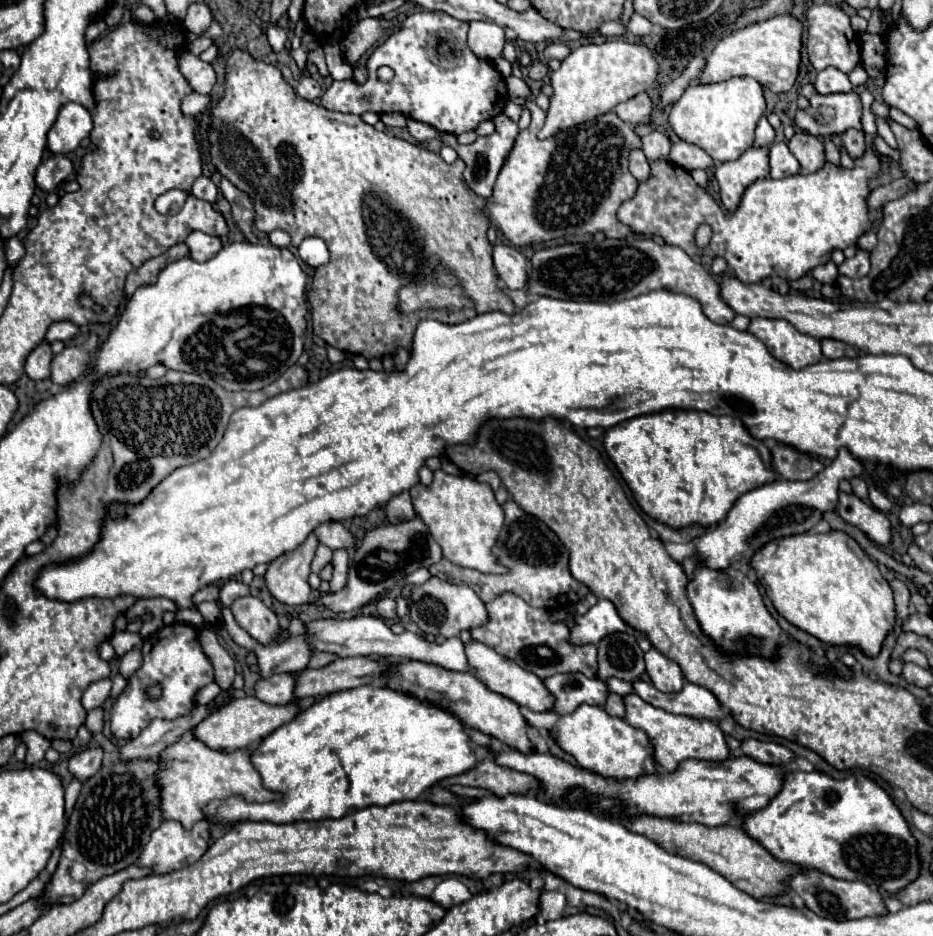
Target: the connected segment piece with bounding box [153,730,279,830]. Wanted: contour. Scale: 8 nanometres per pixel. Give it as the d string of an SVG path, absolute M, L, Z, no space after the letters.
M193 730L185 732L175 744L159 754L159 770L153 778L159 786L163 818L181 822L185 830L191 830L195 822L205 818L203 808L215 798L229 798L233 794L239 794L249 802L269 802L279 798L279 794L263 788L259 774L253 774L251 750L245 748L231 754L211 750L193 736Z

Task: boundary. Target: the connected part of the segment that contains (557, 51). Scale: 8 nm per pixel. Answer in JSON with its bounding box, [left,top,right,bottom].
[545,42,569,60]

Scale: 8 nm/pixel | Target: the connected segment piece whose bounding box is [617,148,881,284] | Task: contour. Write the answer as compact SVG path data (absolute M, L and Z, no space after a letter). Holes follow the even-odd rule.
M867 148L865 154L861 158L855 158L853 162L855 166L851 170L825 162L825 166L817 170L815 174L795 174L781 180L773 180L773 178L757 180L745 190L739 208L729 214L711 198L711 194L705 188L695 184L695 180L691 178L687 170L667 160L659 160L651 164L649 180L639 184L635 198L621 204L617 216L623 224L631 226L633 232L647 234L647 236L653 236L653 234L663 236L667 244L683 248L689 256L695 256L695 254L701 254L701 256L709 254L713 258L723 256L729 268L735 272L735 276L739 276L739 280L747 280L747 284L751 280L761 282L763 278L771 274L779 274L787 280L799 280L811 268L825 264L833 248L843 250L845 246L857 246L859 236L871 228L871 220L867 214L869 212L867 198L871 194L869 182L881 170L881 158L875 154L873 148ZM701 224L709 224L713 230L713 238L709 246L705 248L699 248L695 244L695 232Z

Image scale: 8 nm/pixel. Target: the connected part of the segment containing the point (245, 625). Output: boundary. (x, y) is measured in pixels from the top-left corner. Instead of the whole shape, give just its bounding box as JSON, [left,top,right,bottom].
[231,596,279,644]

